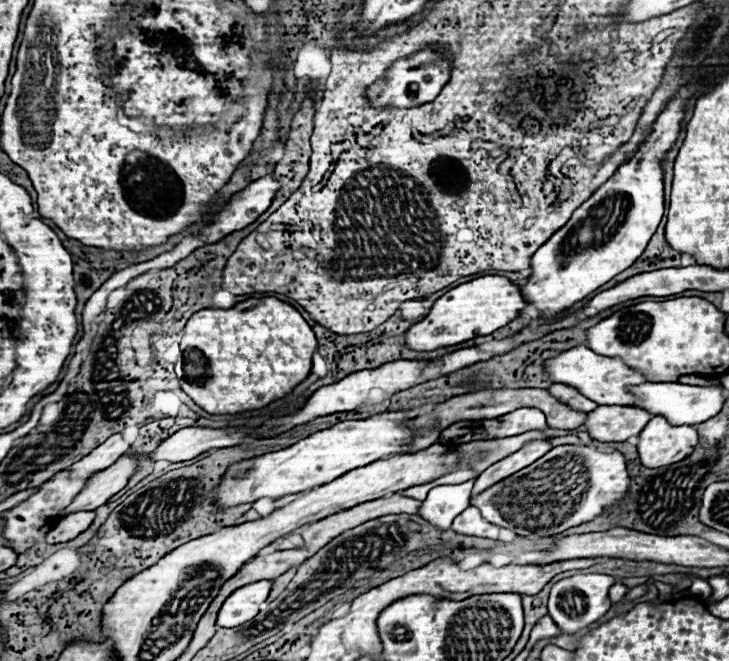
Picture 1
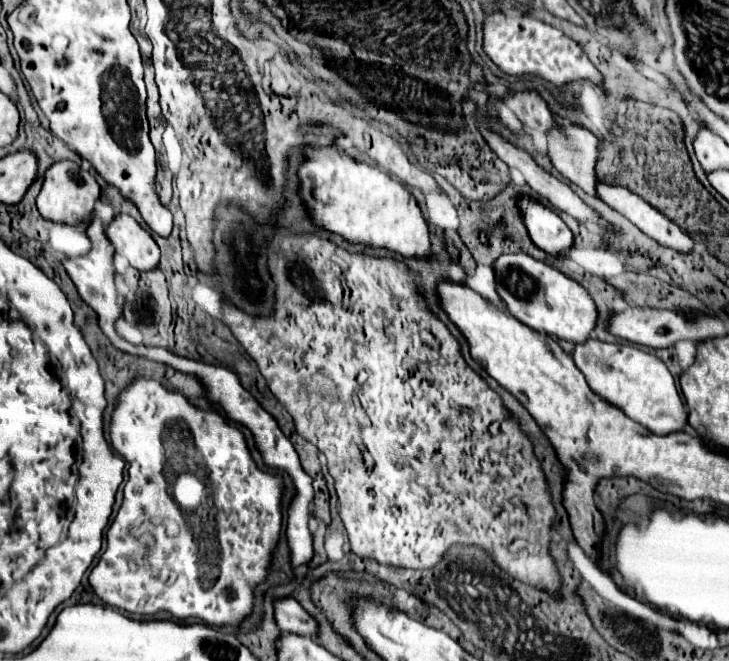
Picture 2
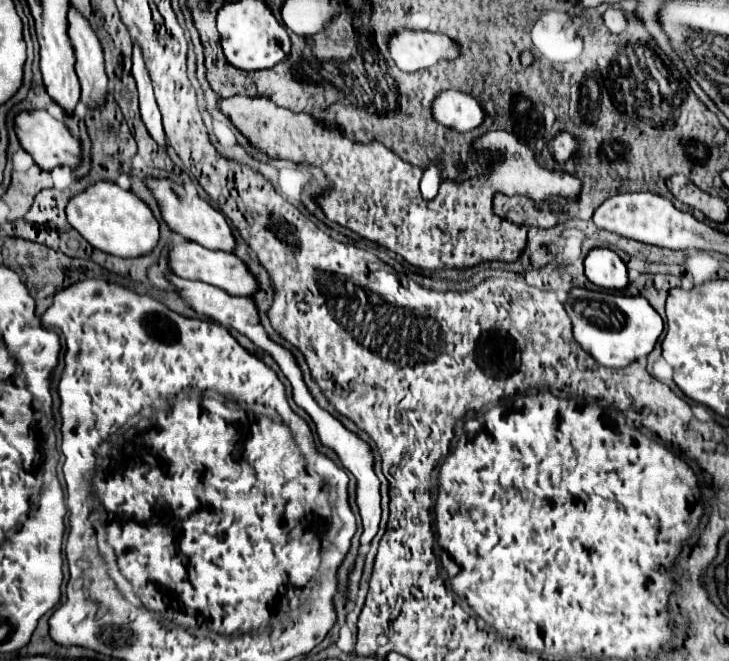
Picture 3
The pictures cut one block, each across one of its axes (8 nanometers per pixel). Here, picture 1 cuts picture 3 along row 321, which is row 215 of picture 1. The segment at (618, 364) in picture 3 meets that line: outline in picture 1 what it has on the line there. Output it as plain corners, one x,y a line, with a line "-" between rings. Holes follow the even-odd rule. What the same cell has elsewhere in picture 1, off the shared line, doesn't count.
688,84
688,86
680,88
680,92
674,96
674,100
662,110
662,114
654,122
652,134
640,146
640,150
634,154
634,158
630,158
626,164
622,164
614,172
614,176
606,184
602,184
584,204
580,204
574,210
574,214
570,216
570,220
560,230
556,230
534,252
534,256
530,258
532,274
530,274
528,282
524,286
520,286
520,292
522,292
522,296
528,304
538,308
538,312
540,312
538,318
550,320
550,318
558,316
560,312
564,312
566,308
574,306
576,302
584,300
588,294
598,290
610,278
614,278
616,274
620,274
628,266
632,266
636,262
636,258
646,250
646,246
648,246
652,234
656,232
656,228
662,220
662,214
664,214
664,186
662,186
660,162
664,160
666,152
672,148
672,144
678,138
680,122
684,118
684,104
694,94
694,90
696,90
694,84

